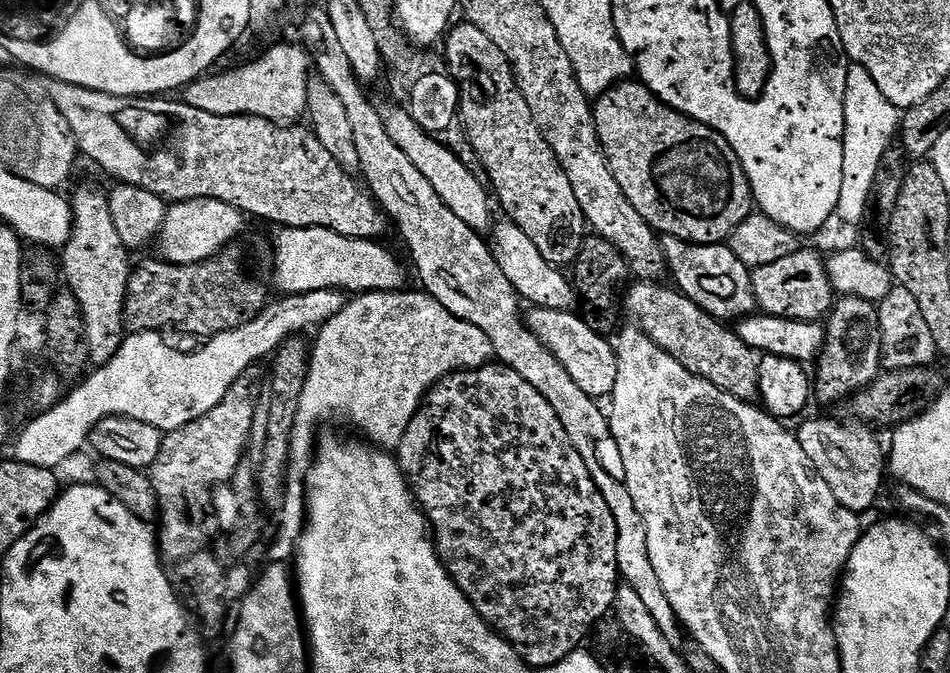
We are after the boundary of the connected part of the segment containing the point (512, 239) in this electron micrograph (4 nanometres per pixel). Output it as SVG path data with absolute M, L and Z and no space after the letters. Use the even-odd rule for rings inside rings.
M501 219L490 232L490 244L492 253L496 255L498 266L502 266L502 274L510 278L510 286L514 286L516 295L521 301L538 308L549 308L550 310L569 311L573 307L572 303L577 303L578 296L573 285L563 276L561 269L555 264L546 262L542 258L538 246L526 238L526 234L511 220Z

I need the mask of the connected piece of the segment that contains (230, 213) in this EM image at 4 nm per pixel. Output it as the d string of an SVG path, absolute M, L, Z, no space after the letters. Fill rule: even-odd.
M187 200L172 204L164 213L164 225L158 237L159 255L169 264L201 264L229 247L243 230L244 223L244 213L226 202Z

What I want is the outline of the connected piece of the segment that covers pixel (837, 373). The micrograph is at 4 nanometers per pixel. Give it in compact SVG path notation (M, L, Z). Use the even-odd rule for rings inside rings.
M858 296L837 299L826 320L824 350L814 368L814 396L824 404L847 401L882 371L882 330L877 305Z

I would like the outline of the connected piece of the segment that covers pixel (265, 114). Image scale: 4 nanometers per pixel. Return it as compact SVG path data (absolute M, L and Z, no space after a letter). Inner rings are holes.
M299 43L276 44L265 56L252 60L242 68L236 68L233 72L224 72L221 76L208 74L199 80L195 80L183 89L183 103L194 106L198 110L206 110L206 114L218 114L219 116L257 116L275 124L295 125L296 120L308 111L308 82L310 79L310 57Z

